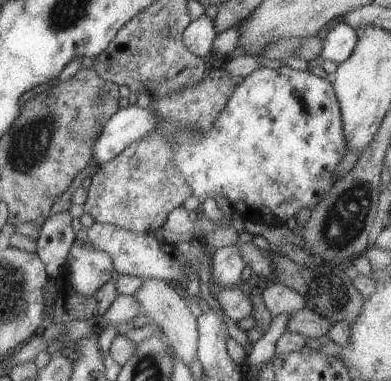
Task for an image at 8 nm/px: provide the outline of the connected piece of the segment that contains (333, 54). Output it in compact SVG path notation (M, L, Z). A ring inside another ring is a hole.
M340 21L332 27L332 30L328 31L322 43L322 59L337 64L342 63L345 59L348 59L356 45L356 30Z

